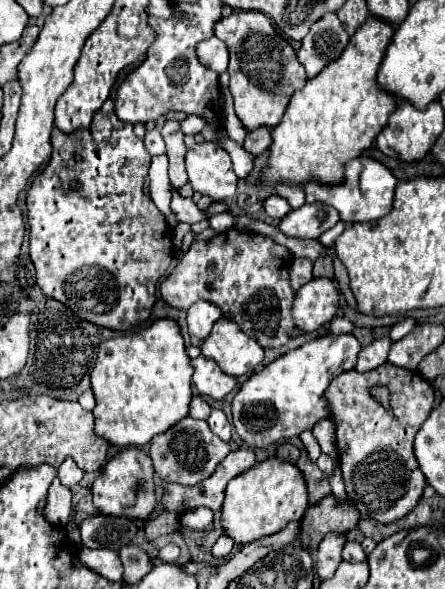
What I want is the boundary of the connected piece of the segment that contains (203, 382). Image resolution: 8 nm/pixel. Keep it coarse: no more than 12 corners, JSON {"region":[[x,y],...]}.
{"region":[[192,359],[192,383],[200,395],[224,399],[236,377],[212,359]]}

